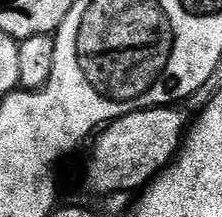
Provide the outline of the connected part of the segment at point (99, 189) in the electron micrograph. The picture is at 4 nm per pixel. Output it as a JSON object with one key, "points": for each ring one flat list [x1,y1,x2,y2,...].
{"points":[[168,106,137,110,105,127,93,139,95,142,90,150,90,163,86,166,87,184,96,193,106,194,105,196,122,192,118,190,137,191,145,187,154,175,159,174,178,157,178,152,182,149,188,121,178,110,181,109]]}

